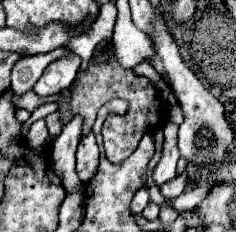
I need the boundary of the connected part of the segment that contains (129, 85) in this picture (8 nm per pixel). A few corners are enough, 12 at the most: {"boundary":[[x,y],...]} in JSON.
{"boundary":[[114,54],[90,62],[70,86],[82,138],[112,98],[130,102],[104,122],[110,162],[126,160],[168,108],[158,88]]}

